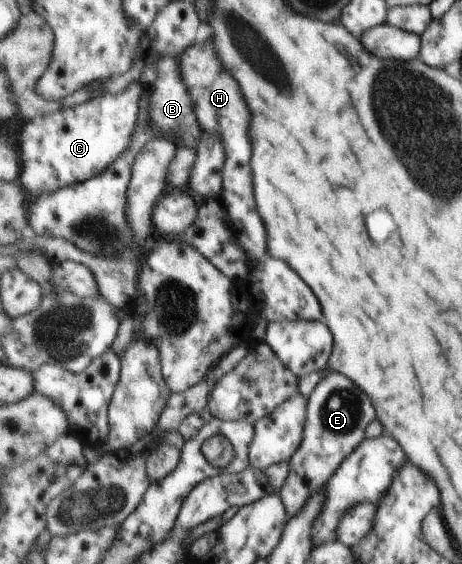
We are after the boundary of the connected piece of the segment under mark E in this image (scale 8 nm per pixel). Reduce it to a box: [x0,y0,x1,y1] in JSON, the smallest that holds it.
[280,372,377,518]

